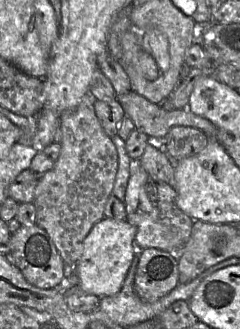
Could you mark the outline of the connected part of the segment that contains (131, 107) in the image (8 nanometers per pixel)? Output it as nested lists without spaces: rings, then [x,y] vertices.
[[[133,90],[116,95],[116,98],[136,128],[152,140],[163,139],[174,126],[197,128],[210,140],[217,140],[217,127],[210,120],[192,113],[189,109],[166,110]]]

